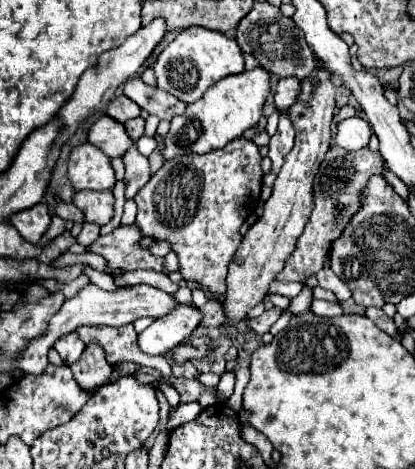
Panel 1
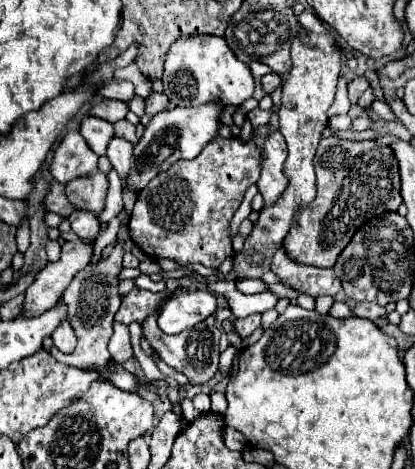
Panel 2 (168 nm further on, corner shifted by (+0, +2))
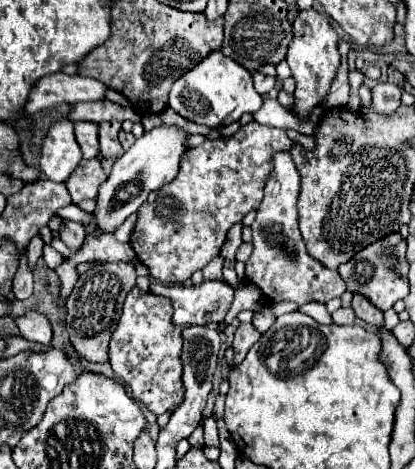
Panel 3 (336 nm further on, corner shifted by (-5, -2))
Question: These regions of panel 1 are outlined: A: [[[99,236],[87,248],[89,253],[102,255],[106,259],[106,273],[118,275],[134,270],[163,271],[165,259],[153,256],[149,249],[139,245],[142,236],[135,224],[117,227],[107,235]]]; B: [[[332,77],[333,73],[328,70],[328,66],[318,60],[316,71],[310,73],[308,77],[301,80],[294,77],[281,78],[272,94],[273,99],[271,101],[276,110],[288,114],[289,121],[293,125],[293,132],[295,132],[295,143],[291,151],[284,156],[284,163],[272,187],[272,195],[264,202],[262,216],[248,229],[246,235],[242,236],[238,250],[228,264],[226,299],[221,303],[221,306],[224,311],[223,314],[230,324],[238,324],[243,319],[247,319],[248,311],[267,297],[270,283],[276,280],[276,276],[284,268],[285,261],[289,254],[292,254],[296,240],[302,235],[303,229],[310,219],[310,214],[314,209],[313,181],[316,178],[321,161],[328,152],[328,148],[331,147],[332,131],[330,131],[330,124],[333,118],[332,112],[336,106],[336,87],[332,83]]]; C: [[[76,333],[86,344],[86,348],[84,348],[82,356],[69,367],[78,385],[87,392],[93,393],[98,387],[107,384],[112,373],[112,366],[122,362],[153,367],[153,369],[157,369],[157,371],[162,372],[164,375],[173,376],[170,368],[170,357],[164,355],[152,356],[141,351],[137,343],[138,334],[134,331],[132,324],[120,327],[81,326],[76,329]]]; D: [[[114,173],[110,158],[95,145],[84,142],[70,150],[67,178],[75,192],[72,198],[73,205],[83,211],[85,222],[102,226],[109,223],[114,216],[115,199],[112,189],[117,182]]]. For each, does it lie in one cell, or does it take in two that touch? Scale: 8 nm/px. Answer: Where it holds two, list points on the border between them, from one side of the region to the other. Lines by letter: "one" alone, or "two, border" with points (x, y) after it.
A: one
B: two, border (300, 80), (297, 97), (287, 111)
C: two, border (86, 344), (95, 340), (103, 349), (105, 359), (111, 366)
D: two, border (111, 190), (82, 189), (75, 192)

